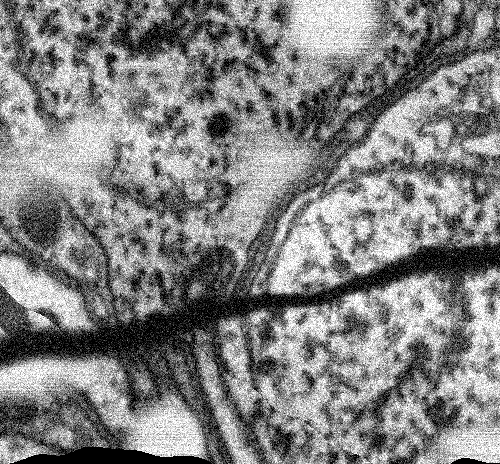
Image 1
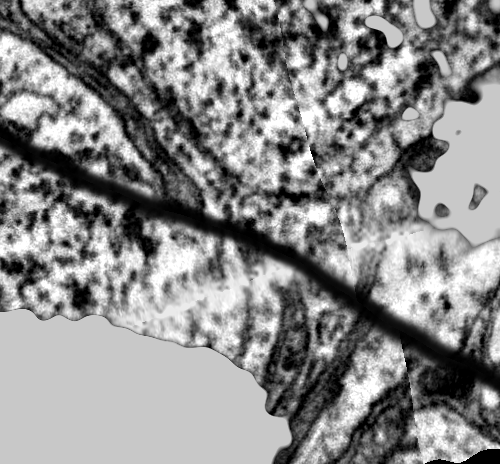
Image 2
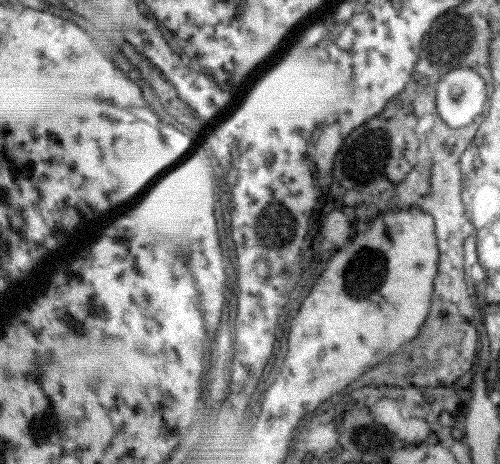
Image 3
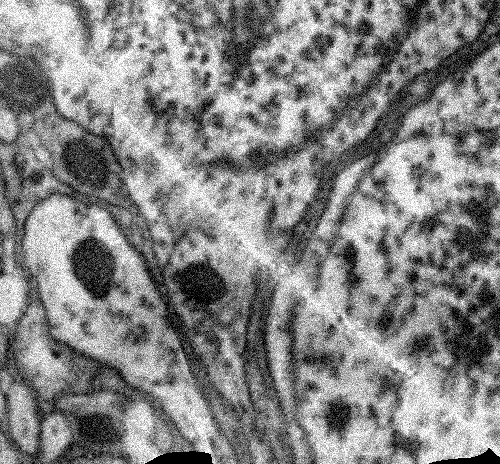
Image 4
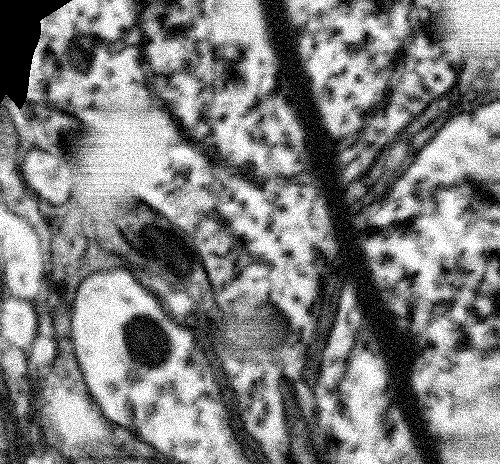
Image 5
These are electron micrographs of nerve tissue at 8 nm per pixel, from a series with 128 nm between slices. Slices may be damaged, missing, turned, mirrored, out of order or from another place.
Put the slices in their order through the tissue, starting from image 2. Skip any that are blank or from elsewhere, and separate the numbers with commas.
2, 1, 4, 5, 3

